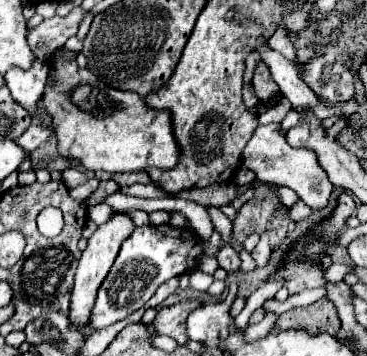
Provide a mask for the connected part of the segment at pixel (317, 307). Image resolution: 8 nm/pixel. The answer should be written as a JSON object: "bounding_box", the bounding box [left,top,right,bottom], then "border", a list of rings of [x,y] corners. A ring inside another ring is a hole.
{"bounding_box":[273,299,339,335],"border":[[[321,299],[317,303],[311,303],[309,307],[289,309],[279,315],[279,323],[273,331],[283,331],[283,329],[305,329],[313,335],[327,331],[335,335],[335,331],[339,331],[335,305],[329,299]]]}

